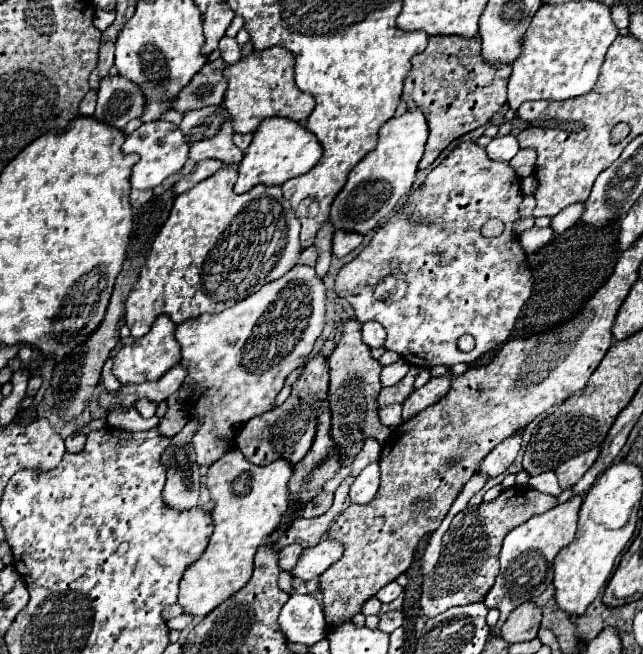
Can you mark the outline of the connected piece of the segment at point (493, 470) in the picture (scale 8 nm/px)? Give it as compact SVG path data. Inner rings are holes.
M516 433L516 437L508 437L508 441L500 443L478 467L478 473L486 475L488 479L502 475L516 459L516 453L520 449L520 441L522 441L522 433Z

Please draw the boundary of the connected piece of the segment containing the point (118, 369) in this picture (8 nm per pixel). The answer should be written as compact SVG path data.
M160 315L150 333L136 339L132 345L124 345L118 355L114 357L114 365L112 365L112 373L114 377L122 383L122 385L128 385L128 383L146 383L146 381L158 381L168 369L172 369L174 365L180 363L180 345L174 337L174 329L176 325L172 323L172 319L168 315Z

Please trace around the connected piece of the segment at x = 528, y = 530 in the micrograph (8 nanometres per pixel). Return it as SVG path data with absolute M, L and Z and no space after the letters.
M572 497L566 503L542 513L540 517L532 517L532 521L518 525L504 537L502 551L498 555L500 573L496 577L496 585L490 589L488 597L484 599L484 605L488 609L500 611L500 623L504 623L510 611L514 611L518 605L540 597L546 591L546 587L552 583L554 557L558 555L560 549L564 549L574 539L580 505L582 505L582 497Z

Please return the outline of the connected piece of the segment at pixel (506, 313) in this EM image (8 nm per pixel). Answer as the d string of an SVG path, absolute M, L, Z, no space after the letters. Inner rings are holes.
M462 141L456 149L452 149L452 153L450 153L436 169L432 169L432 171L428 173L428 177L424 179L424 183L408 197L408 201L398 209L398 213L394 213L380 229L376 229L372 241L362 249L362 253L360 253L354 261L350 261L348 265L344 265L344 267L340 269L340 273L338 273L338 277L336 277L336 293L352 305L352 309L354 309L354 313L356 313L356 319L358 319L360 323L378 321L378 323L386 329L384 349L400 353L406 363L416 365L416 367L422 365L422 369L430 369L430 367L434 367L434 365L452 367L452 365L456 365L456 363L472 363L472 361L476 361L482 353L492 351L494 347L502 345L502 343L510 337L510 333L512 333L512 329L514 329L514 323L516 323L516 319L518 319L518 315L520 315L524 303L528 301L528 297L530 297L530 293L532 293L532 273L530 273L530 267L526 265L526 263L528 263L528 261L526 261L526 253L524 253L524 249L522 249L522 245L520 245L520 241L518 241L518 237L516 237L516 233L514 233L514 221L520 219L520 215L518 215L520 203L522 203L520 179L518 179L518 175L514 173L514 169L510 167L510 163L492 161L492 159L488 159L484 147L478 147L478 145L472 143L472 141ZM492 217L504 221L506 229L504 229L504 233L502 233L500 237L496 237L496 239L486 239L486 237L482 237L480 229L482 229L482 225L484 225L488 219L492 219ZM464 333L470 333L470 335L476 339L476 347L474 347L470 353L462 353L462 351L458 351L458 347L456 347L458 337L464 335Z

